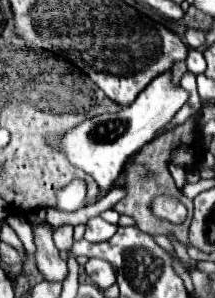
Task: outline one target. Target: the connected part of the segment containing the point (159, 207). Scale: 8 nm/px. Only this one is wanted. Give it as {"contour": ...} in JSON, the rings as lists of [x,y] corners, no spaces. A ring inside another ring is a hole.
{"contour":[[[159,197],[159,199],[155,199],[153,211],[155,211],[157,217],[167,219],[171,223],[183,223],[185,217],[187,217],[185,205],[181,205],[177,199],[171,199],[171,197]]]}

